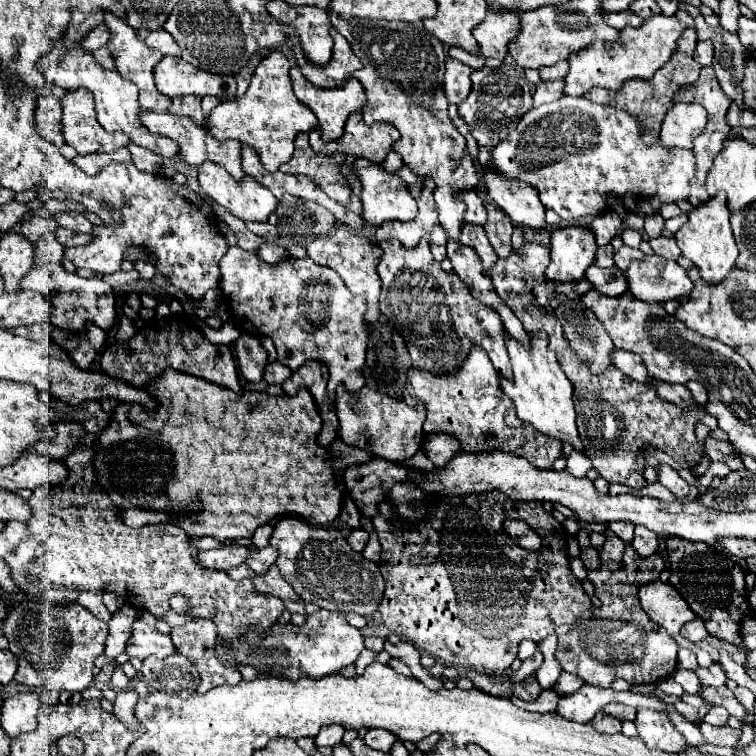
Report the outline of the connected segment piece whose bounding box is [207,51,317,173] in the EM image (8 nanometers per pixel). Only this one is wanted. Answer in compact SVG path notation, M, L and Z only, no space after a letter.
M271 51L257 65L245 95L231 103L219 103L207 121L211 135L219 137L219 141L237 139L253 147L269 173L293 157L293 141L299 133L311 133L317 127L315 113L303 105L291 89L289 69L289 59L281 51Z

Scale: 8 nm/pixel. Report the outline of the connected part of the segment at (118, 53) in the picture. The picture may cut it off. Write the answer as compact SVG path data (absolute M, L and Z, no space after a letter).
M105 13L105 25L109 27L109 41L107 41L107 49L111 51L115 63L117 63L117 71L125 77L131 79L137 87L139 87L139 105L143 109L151 109L151 111L167 111L171 105L171 99L165 97L163 93L157 91L155 83L153 83L153 67L161 61L161 53L157 53L155 49L149 49L145 45L145 41L137 35L137 31L133 27L127 25L125 19L113 15L113 13Z

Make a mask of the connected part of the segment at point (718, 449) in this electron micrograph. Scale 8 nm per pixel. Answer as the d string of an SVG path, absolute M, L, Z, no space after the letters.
M707 435L703 439L703 447L705 447L705 455L711 459L711 461L723 461L725 455L735 455L731 451L731 445L725 443L725 441L719 441L719 439L713 439L711 435Z

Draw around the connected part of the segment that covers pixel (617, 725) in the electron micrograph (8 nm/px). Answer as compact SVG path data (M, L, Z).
M597 713L597 717L593 717L593 721L589 721L589 725L599 729L601 733L619 733L621 731L621 721L611 715L605 715L605 713Z

